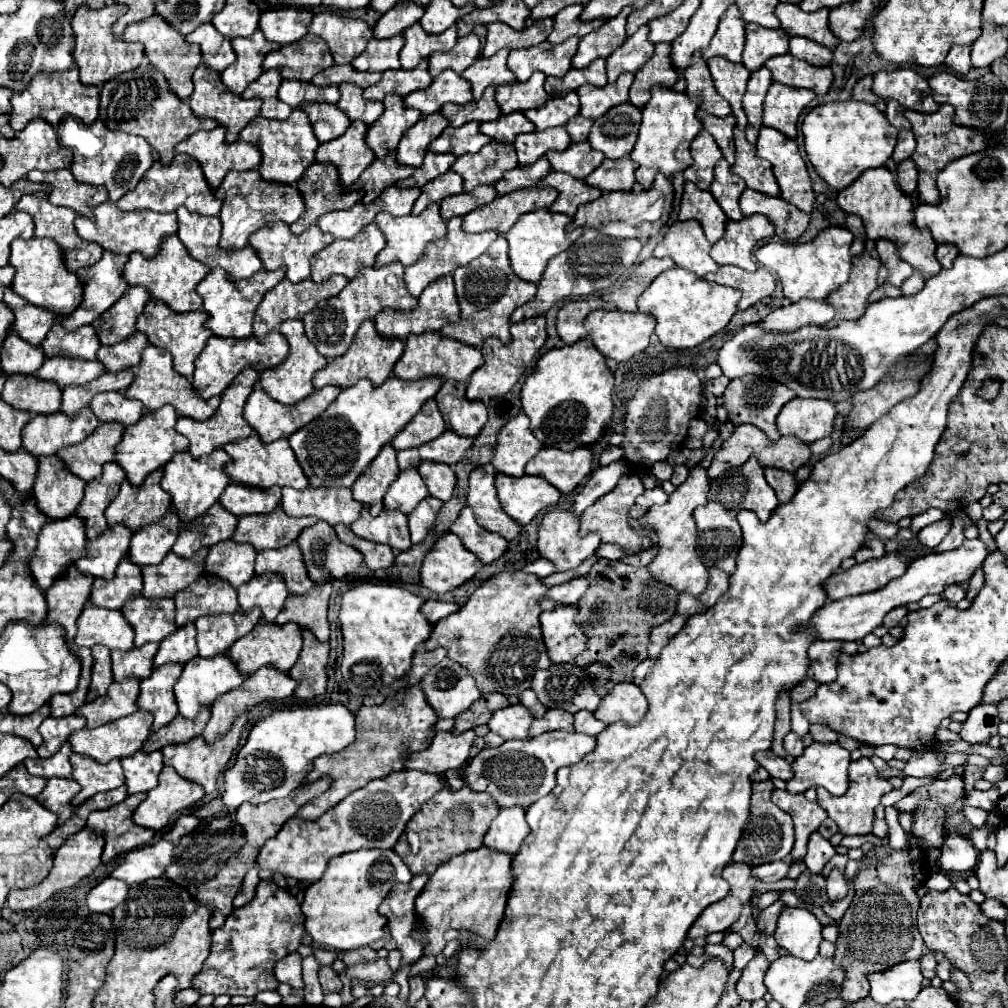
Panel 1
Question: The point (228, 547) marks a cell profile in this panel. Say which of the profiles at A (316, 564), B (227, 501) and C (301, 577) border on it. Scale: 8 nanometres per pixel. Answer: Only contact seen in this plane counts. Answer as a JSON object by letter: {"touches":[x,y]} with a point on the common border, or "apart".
{"A":"apart","B":"apart","C":{"touches":[254,563]}}

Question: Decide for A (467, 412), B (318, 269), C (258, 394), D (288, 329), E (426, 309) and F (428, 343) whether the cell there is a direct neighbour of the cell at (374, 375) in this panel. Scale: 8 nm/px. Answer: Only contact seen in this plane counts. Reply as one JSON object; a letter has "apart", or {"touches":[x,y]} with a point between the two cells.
{"A":"apart","B":"apart","C":{"touches":[329,385]},"D":{"touches":[315,374]},"E":{"touches":[384,337]},"F":{"touches":[398,359]}}

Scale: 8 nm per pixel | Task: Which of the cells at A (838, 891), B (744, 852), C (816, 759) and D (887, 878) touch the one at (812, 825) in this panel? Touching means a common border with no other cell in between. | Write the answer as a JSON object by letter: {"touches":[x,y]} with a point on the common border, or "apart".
{"A":"apart","B":{"touches":[791,819]},"C":{"touches":[793,792]},"D":"apart"}

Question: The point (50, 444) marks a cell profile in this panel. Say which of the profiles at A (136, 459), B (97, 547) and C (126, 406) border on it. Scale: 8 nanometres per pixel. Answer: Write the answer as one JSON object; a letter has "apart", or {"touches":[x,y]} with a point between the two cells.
{"A":"apart","B":"apart","C":{"touches":[94,414]}}

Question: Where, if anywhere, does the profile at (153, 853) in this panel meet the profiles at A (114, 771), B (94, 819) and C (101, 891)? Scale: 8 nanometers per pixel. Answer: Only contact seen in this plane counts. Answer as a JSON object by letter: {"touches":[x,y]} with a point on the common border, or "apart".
{"A":"apart","B":{"touches":[135,848]},"C":{"touches":[120,880]}}

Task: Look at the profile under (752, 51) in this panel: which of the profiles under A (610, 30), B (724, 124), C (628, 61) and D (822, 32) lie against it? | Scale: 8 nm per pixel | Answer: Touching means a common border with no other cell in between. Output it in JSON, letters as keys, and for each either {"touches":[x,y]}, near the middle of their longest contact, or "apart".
{"A":"apart","B":"apart","C":"apart","D":{"touches":[784,31]}}

